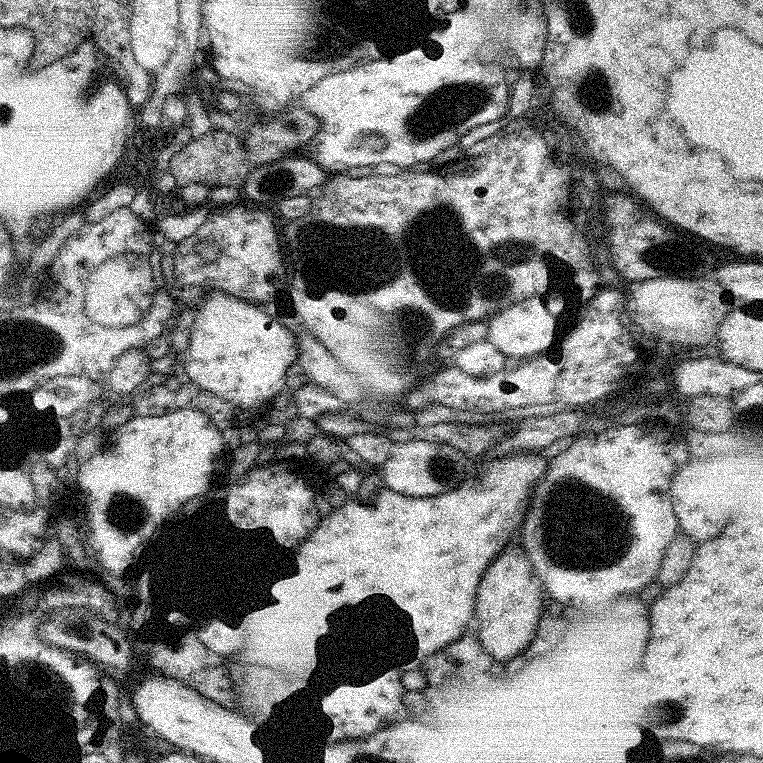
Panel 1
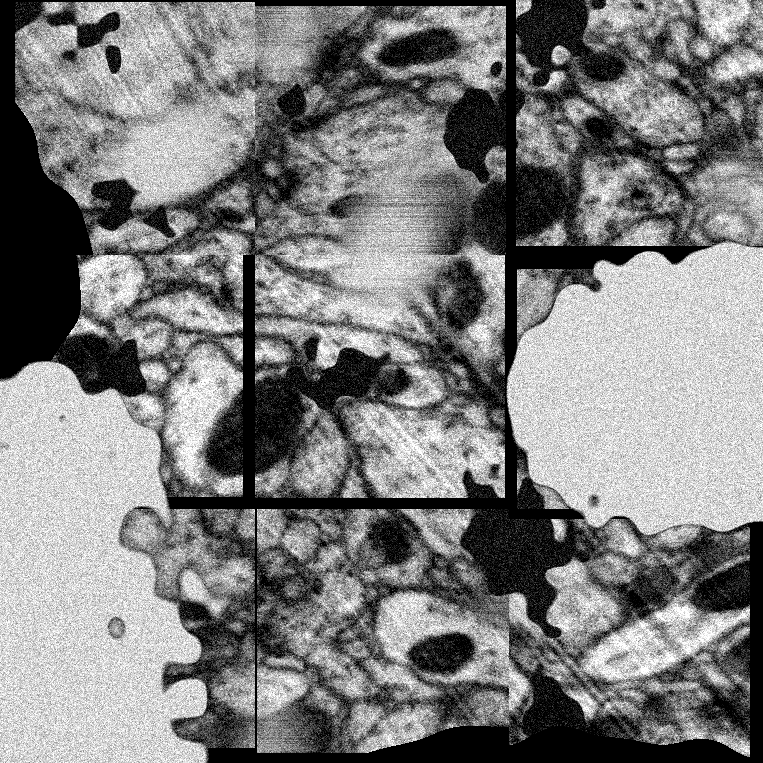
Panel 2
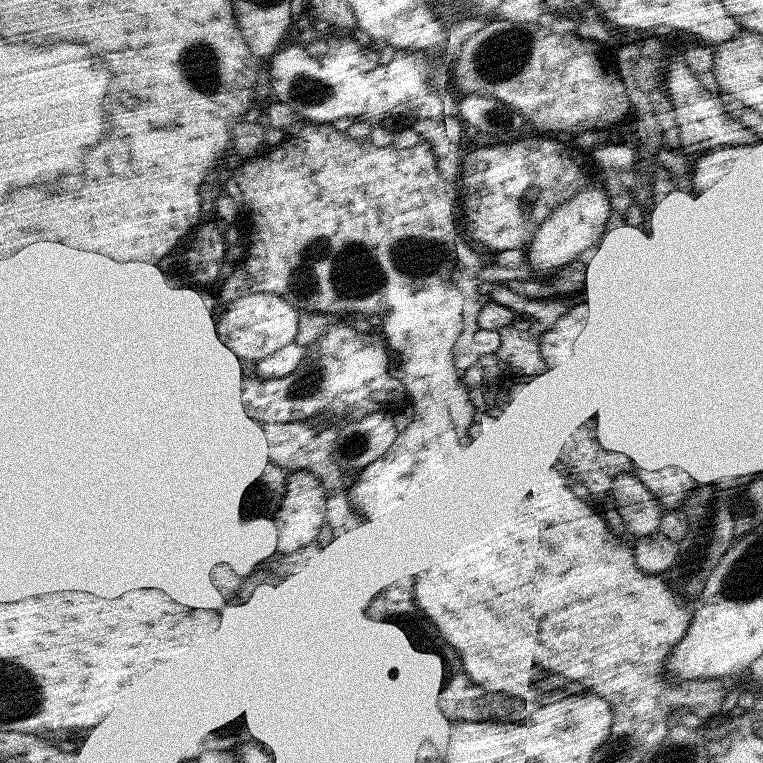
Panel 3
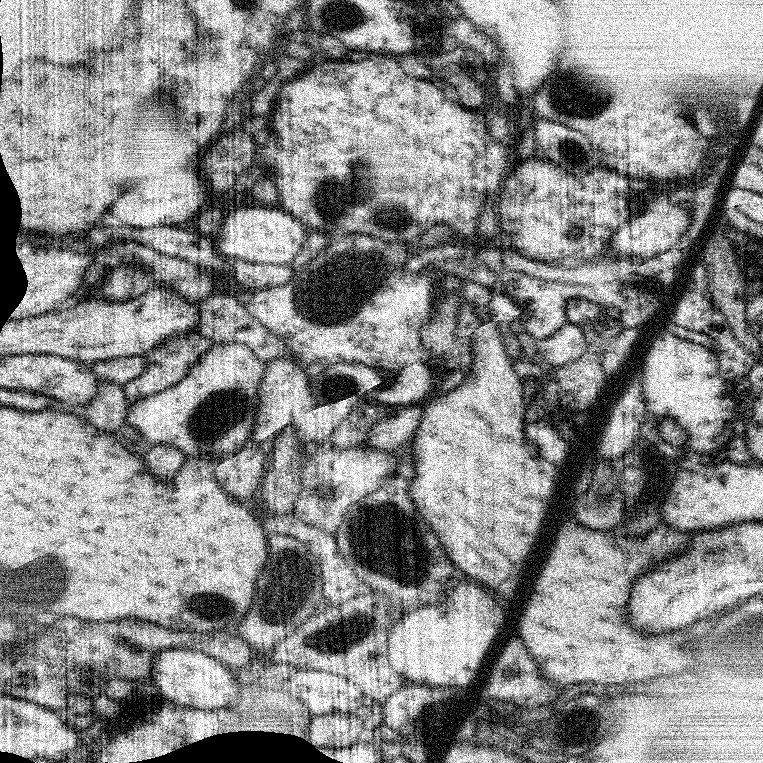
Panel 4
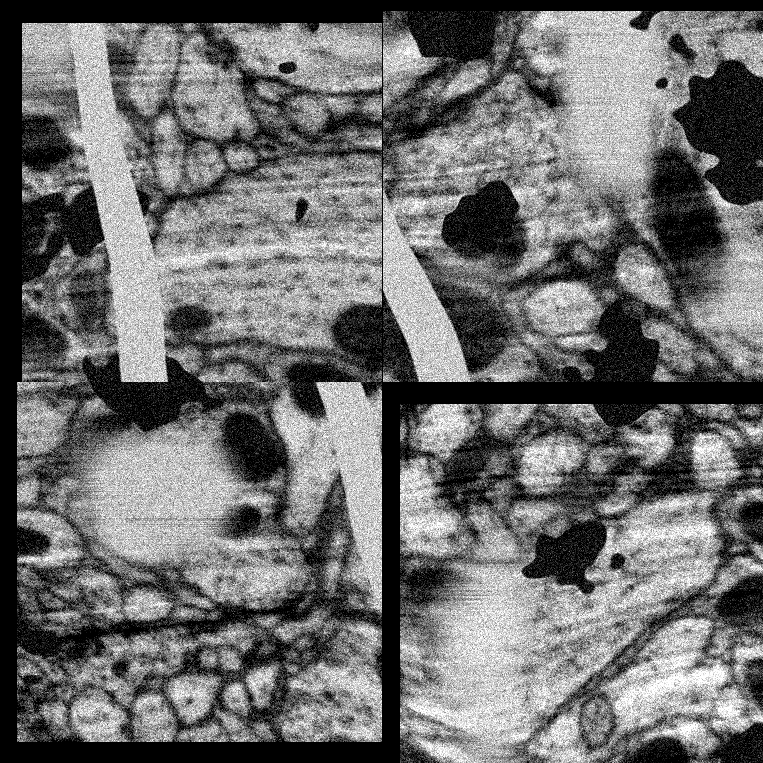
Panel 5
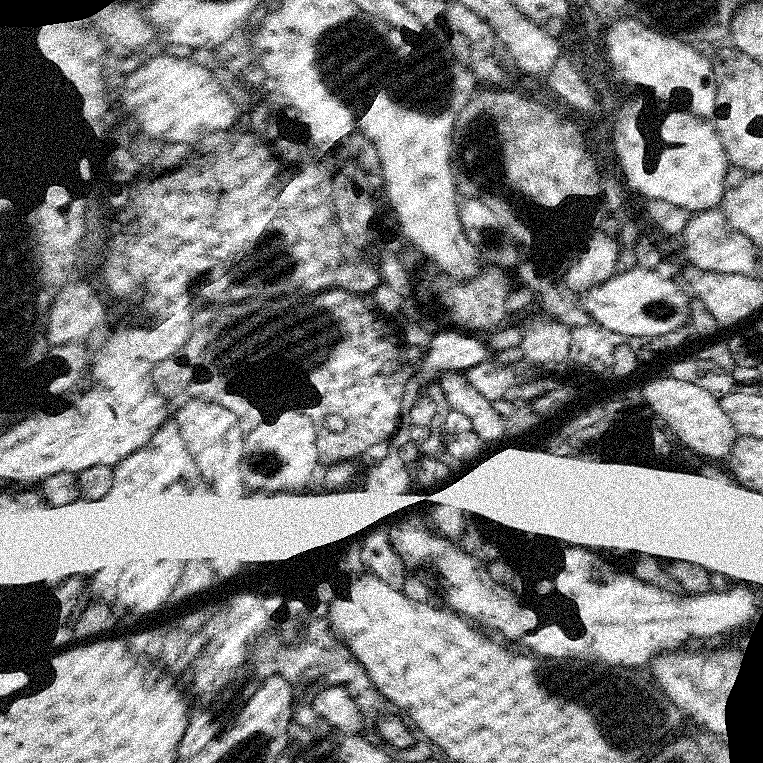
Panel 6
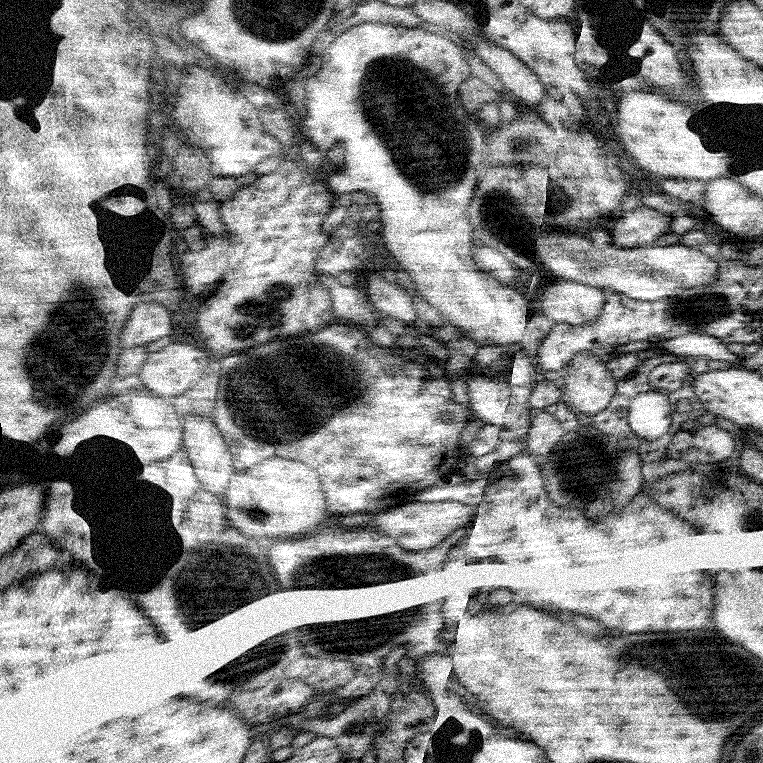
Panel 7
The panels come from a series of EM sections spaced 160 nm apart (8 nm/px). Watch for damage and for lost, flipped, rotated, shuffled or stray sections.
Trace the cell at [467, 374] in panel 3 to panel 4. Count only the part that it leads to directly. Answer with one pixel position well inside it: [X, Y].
[568, 344]

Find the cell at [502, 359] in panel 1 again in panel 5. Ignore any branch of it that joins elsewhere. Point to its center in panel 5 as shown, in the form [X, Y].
[257, 32]

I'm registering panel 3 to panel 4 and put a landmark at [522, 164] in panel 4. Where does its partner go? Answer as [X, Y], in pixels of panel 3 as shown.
[463, 151]

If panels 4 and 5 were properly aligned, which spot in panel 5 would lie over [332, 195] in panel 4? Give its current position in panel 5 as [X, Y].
[506, 256]

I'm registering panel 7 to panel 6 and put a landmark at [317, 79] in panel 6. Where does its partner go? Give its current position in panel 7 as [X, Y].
[365, 119]

